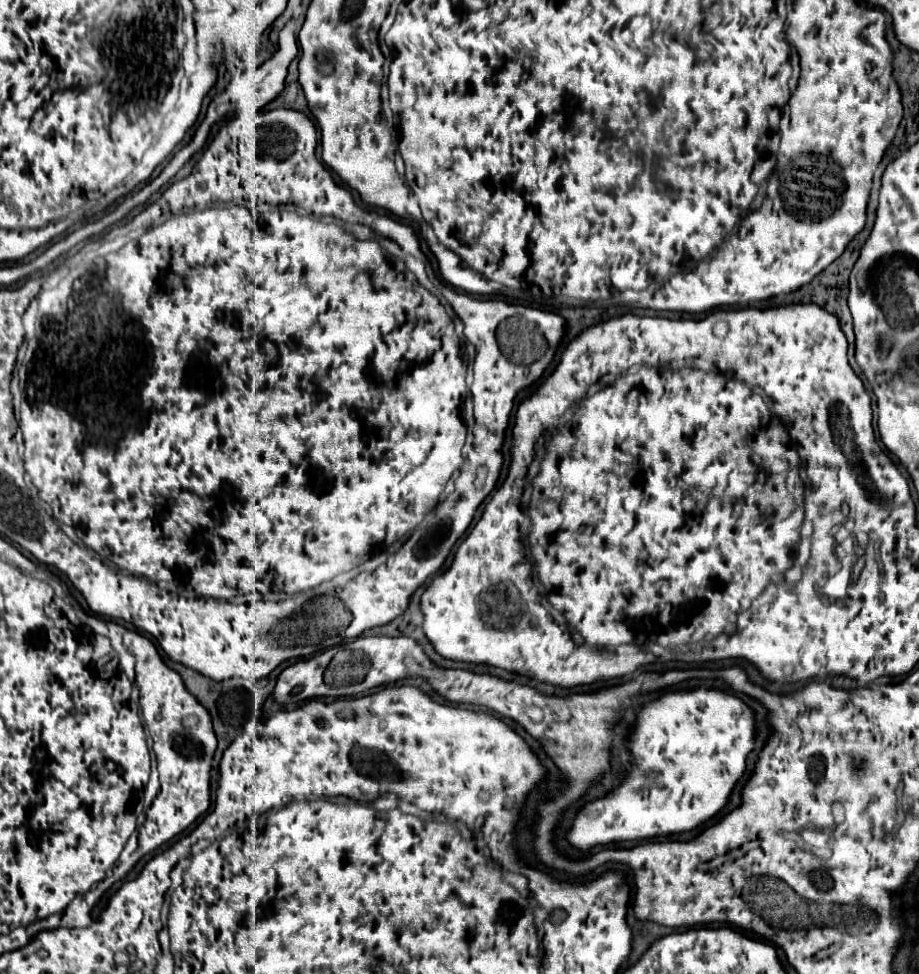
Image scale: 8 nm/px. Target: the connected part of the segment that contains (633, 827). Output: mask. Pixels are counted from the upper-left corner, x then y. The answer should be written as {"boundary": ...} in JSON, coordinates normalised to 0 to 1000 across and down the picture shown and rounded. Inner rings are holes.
{"boundary":[[[761,705],[754,709],[726,711],[702,724],[687,759],[689,781],[684,796],[658,820],[637,824],[626,833],[624,849],[617,855],[619,866],[632,874],[641,874],[647,868],[743,855],[765,847],[787,831],[800,804],[811,794],[811,781],[813,773],[819,769],[819,759],[819,730],[795,711]]]}

